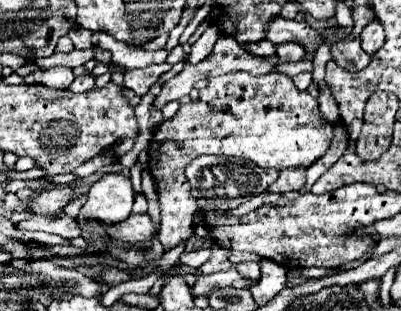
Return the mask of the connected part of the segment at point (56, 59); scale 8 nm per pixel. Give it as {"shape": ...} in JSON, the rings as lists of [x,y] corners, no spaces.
{"shape":[[[91,47],[91,49],[75,49],[71,53],[53,53],[51,57],[37,59],[35,63],[39,67],[43,67],[43,69],[57,67],[57,65],[63,65],[63,67],[79,67],[79,65],[85,65],[93,57],[95,57],[95,47]]]}

